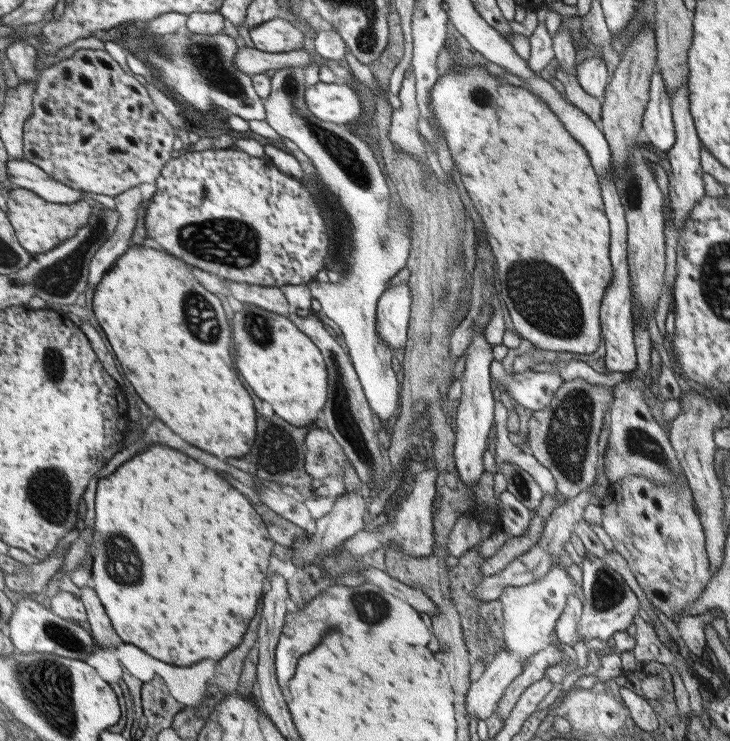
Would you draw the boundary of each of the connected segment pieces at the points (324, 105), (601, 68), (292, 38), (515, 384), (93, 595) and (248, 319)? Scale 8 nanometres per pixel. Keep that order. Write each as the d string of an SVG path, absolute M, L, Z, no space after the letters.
M317 82L303 90L303 101L316 118L323 122L343 125L343 122L357 120L361 114L361 106L357 96L347 86Z
M587 56L583 62L579 62L573 70L578 86L591 97L602 102L603 91L608 82L608 71L601 58Z
M282 15L252 27L249 32L253 47L265 53L285 53L302 49L303 31Z
M491 360L489 364L490 382L494 383L498 389L505 389L507 394L519 405L526 408L527 412L538 411L546 407L551 402L555 391L562 386L562 379L556 371L534 372L525 370L520 373L507 374L500 361Z
M89 586L79 589L80 600L87 608L87 618L89 618L90 631L96 640L97 646L101 647L117 647L123 644L123 640L119 638L105 606L101 603L97 592Z
M244 303L243 309L235 312L233 332L237 344L235 364L249 390L271 404L273 412L291 426L309 427L323 408L327 378L325 366L317 346L306 333L299 332L293 322L279 313L263 310Z

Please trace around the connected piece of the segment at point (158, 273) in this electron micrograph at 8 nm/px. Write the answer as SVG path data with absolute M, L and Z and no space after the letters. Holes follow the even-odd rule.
M132 244L95 288L92 310L99 318L101 328L107 332L105 336L123 366L123 374L133 382L137 394L149 404L151 410L155 410L155 414L169 428L173 428L189 444L199 446L201 450L211 452L219 458L241 458L251 450L255 436L255 414L251 396L243 386L237 368L233 368L235 364L231 358L229 318L221 300L209 290L205 290L199 280L193 278L183 260L177 260L165 250ZM197 318L205 318L207 326L213 324L209 338L201 338L195 332L195 328L201 326Z

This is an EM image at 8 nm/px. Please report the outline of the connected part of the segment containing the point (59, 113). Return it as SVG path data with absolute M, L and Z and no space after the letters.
M83 48L77 50L73 56L68 57L66 60L46 68L38 80L33 104L33 115L24 123L24 159L40 166L53 178L76 190L105 194L114 198L129 191L131 188L137 187L139 184L153 183L156 185L159 175L162 174L163 167L167 166L167 163L173 159L171 150L175 148L175 140L177 140L175 128L165 119L165 116L158 112L154 100L150 97L150 91L137 78L129 76L105 50L87 50L87 48Z

